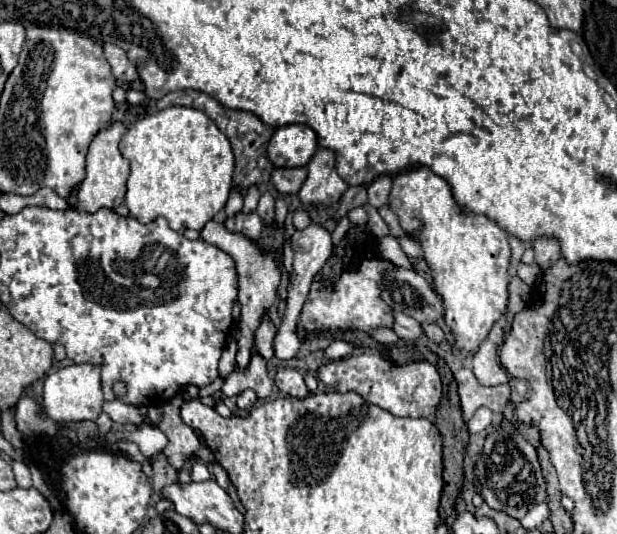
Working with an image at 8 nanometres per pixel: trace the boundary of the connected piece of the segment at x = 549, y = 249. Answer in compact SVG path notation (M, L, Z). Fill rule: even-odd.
M537 238L533 242L533 250L535 250L535 260L543 270L553 266L561 256L559 242L553 240L553 238Z

